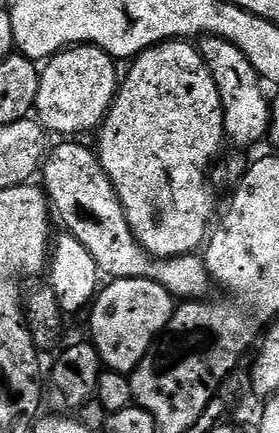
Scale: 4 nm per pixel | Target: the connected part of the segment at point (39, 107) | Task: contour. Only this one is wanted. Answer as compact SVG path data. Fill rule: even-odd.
M76 45L55 53L45 62L39 79L39 94L36 95L34 108L37 120L43 130L62 135L78 135L86 133L89 129L97 130L106 120L106 114L111 112L116 101L116 94L120 84L120 72L116 66L115 58L110 57L100 47L95 45Z

